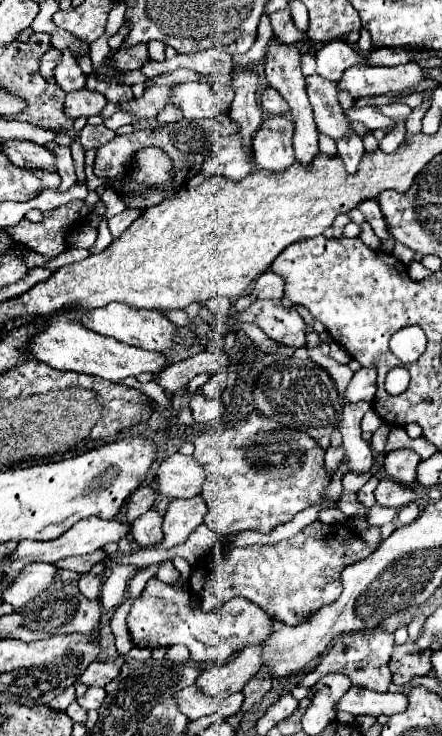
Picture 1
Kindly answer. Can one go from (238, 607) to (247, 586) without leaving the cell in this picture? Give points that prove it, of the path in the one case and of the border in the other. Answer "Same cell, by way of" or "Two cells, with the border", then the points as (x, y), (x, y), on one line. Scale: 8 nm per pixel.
Two cells, with the border (224, 603), (227, 603), (234, 597), (245, 597), (258, 605), (258, 607), (264, 609), (264, 611), (267, 611), (272, 617), (275, 617), (278, 623)

